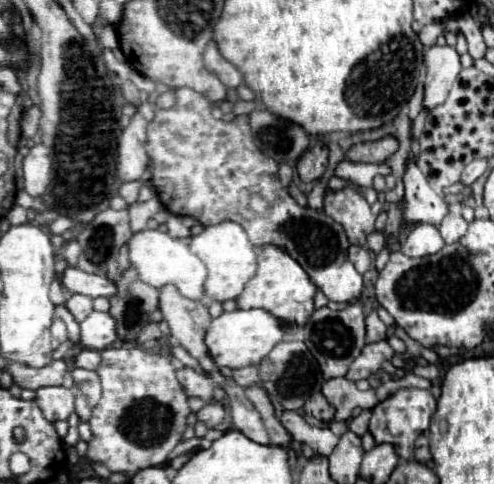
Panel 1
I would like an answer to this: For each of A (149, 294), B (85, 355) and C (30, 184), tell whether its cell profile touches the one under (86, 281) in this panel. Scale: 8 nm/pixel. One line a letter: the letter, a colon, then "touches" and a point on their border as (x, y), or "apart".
A: touches (116, 290)
B: apart
C: apart

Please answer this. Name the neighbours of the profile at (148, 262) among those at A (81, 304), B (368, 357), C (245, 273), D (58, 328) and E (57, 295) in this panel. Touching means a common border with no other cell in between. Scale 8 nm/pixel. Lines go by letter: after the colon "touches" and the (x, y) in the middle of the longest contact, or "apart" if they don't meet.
A: apart
B: apart
C: touches (203, 264)
D: apart
E: apart

